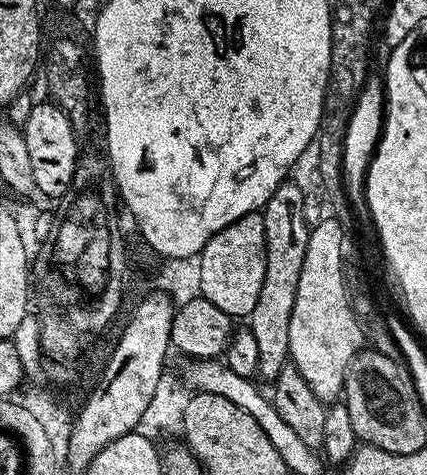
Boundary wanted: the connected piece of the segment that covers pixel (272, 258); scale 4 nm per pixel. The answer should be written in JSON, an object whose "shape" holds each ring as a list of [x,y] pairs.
{"shape":[[[285,181],[261,208],[265,221],[265,281],[257,293],[257,305],[249,316],[249,329],[257,341],[259,375],[273,381],[289,363],[289,317],[293,301],[297,301],[297,281],[301,281],[301,265],[305,265],[305,249],[309,245],[309,222],[303,216],[303,191],[292,181]]]}

